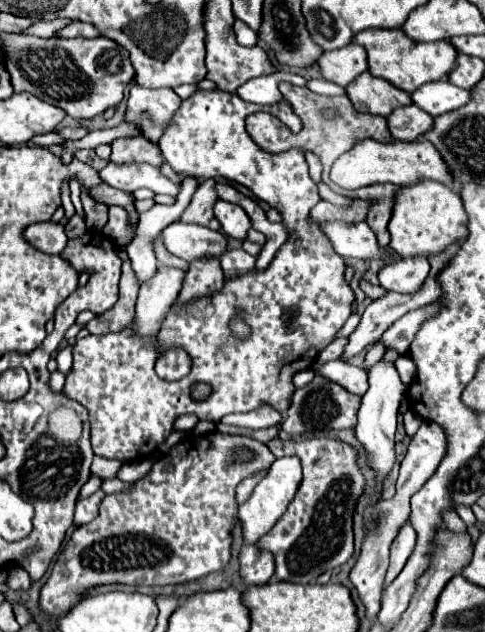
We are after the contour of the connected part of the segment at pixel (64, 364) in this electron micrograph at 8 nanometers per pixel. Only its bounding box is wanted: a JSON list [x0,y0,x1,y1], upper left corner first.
[56,346,72,374]

